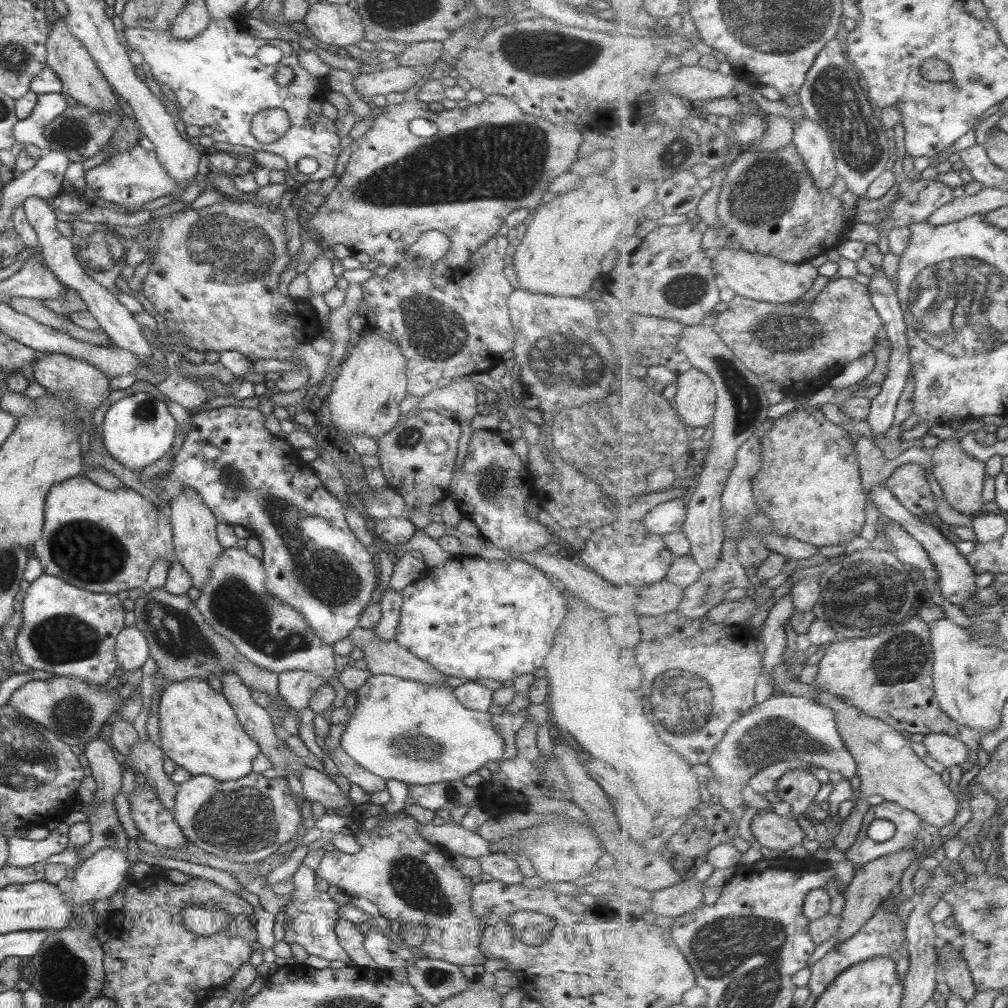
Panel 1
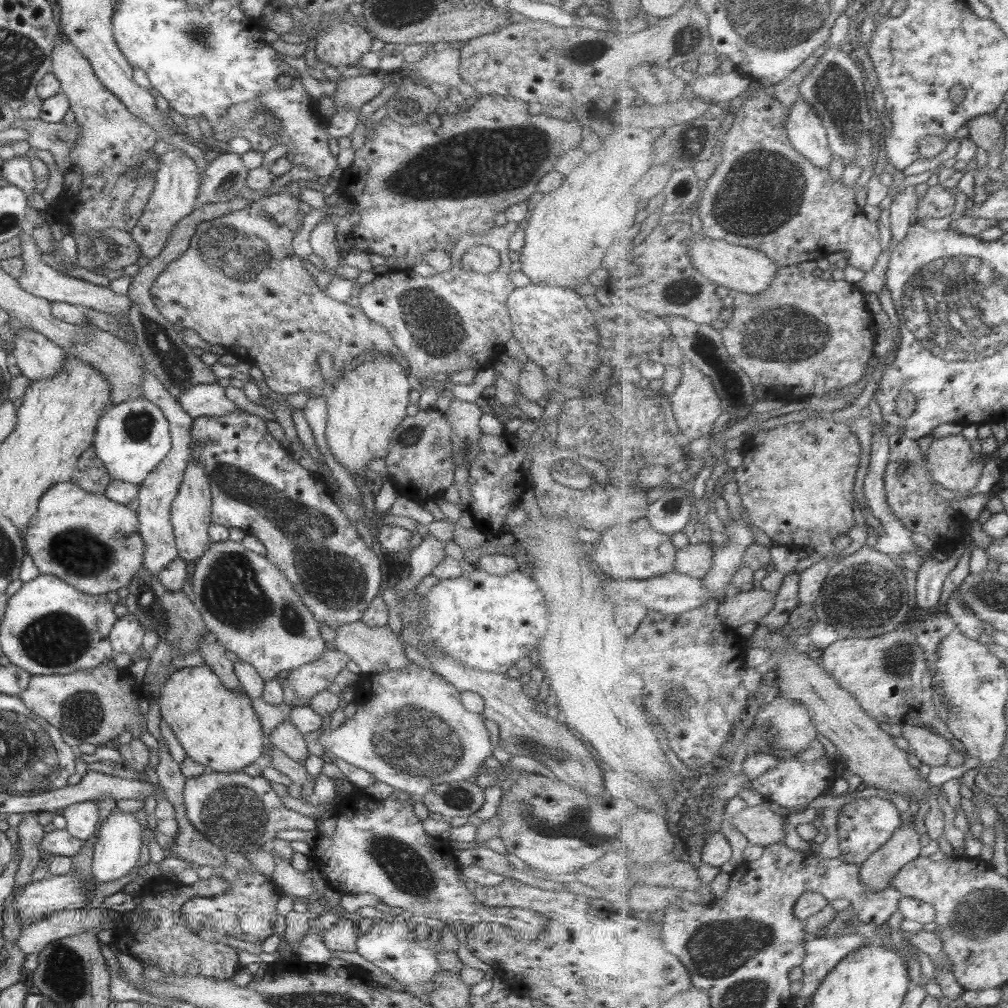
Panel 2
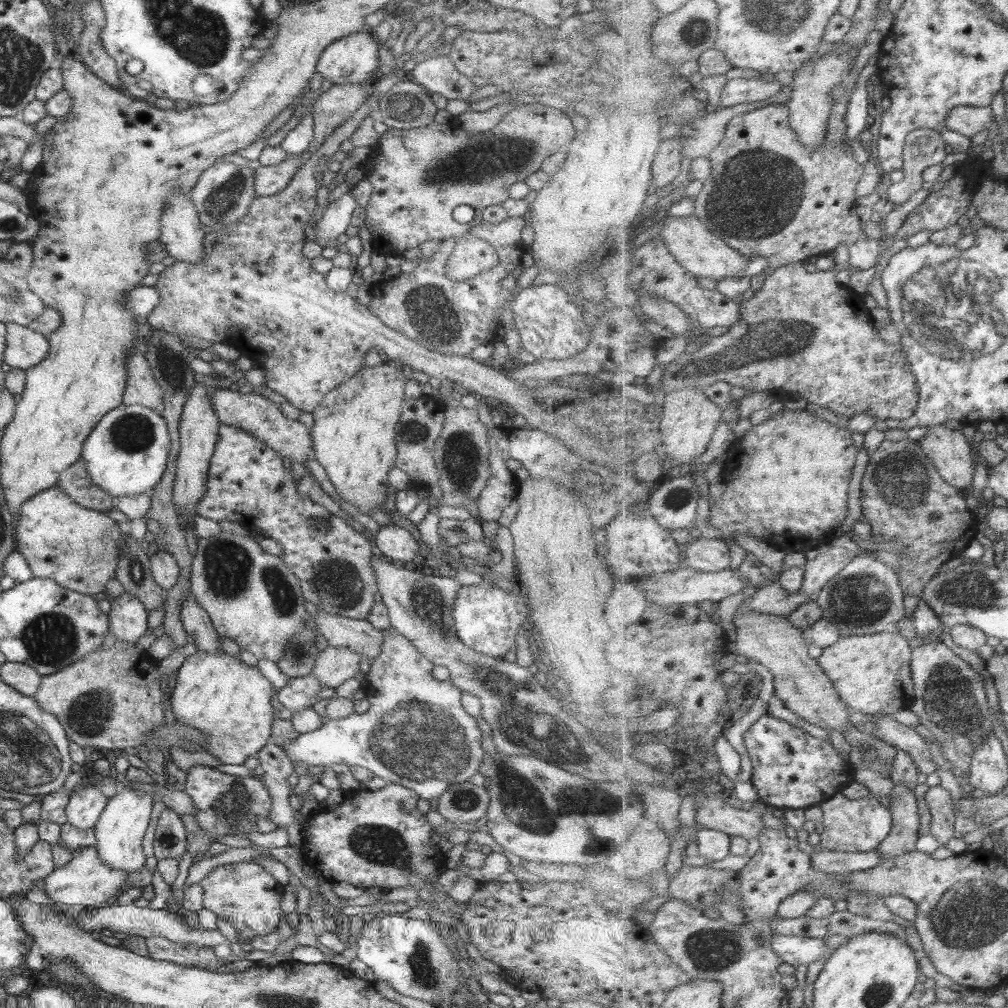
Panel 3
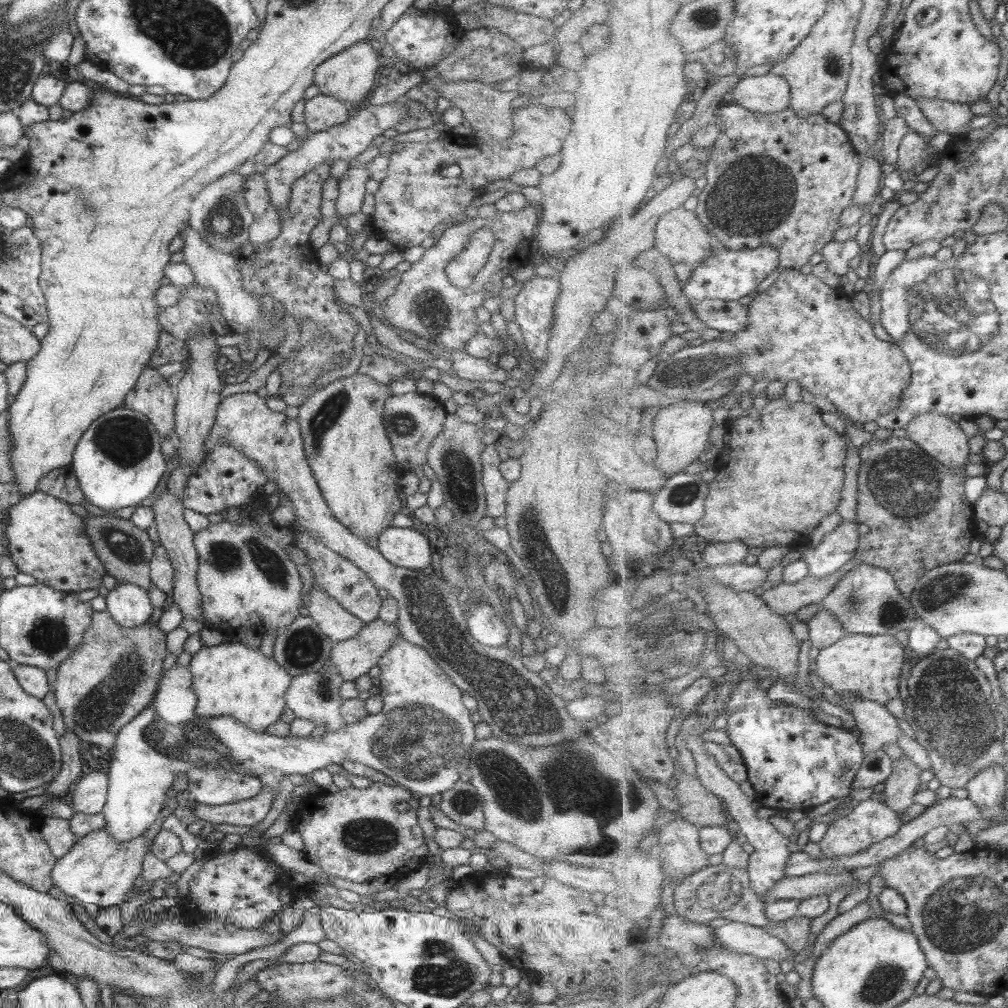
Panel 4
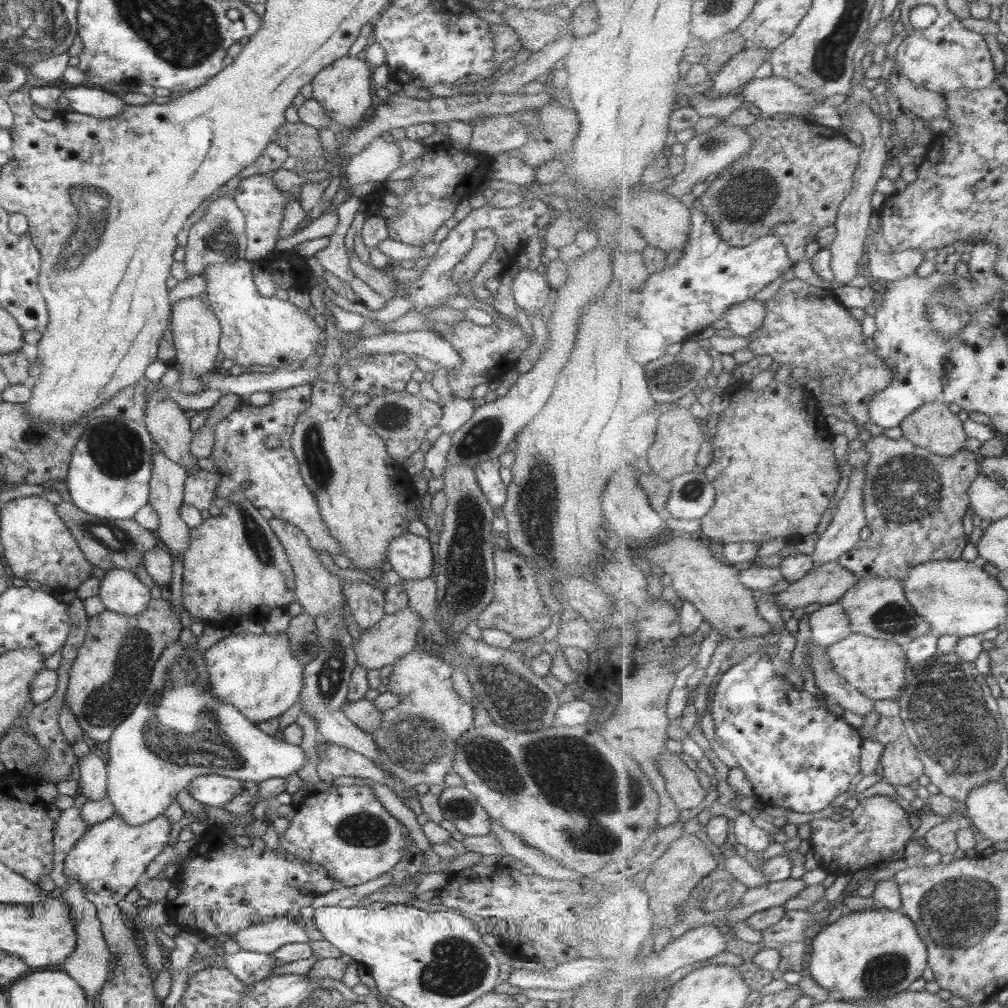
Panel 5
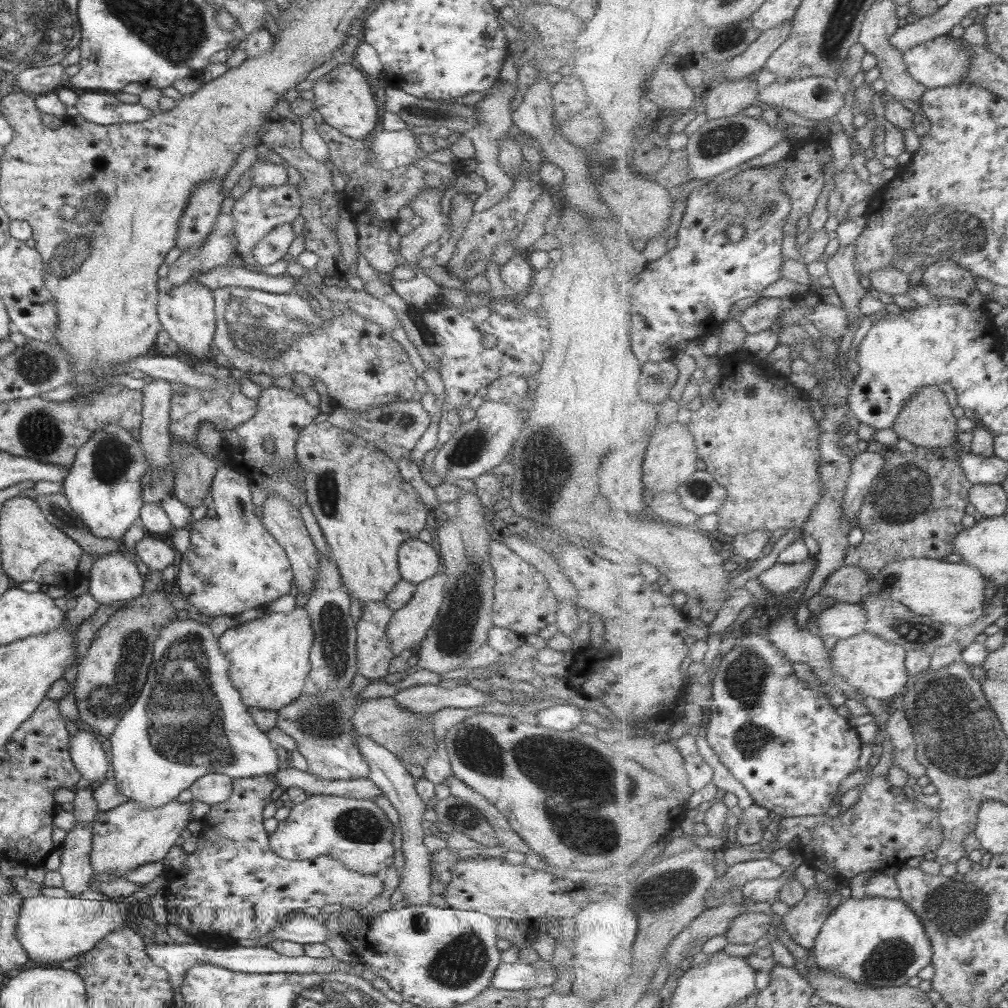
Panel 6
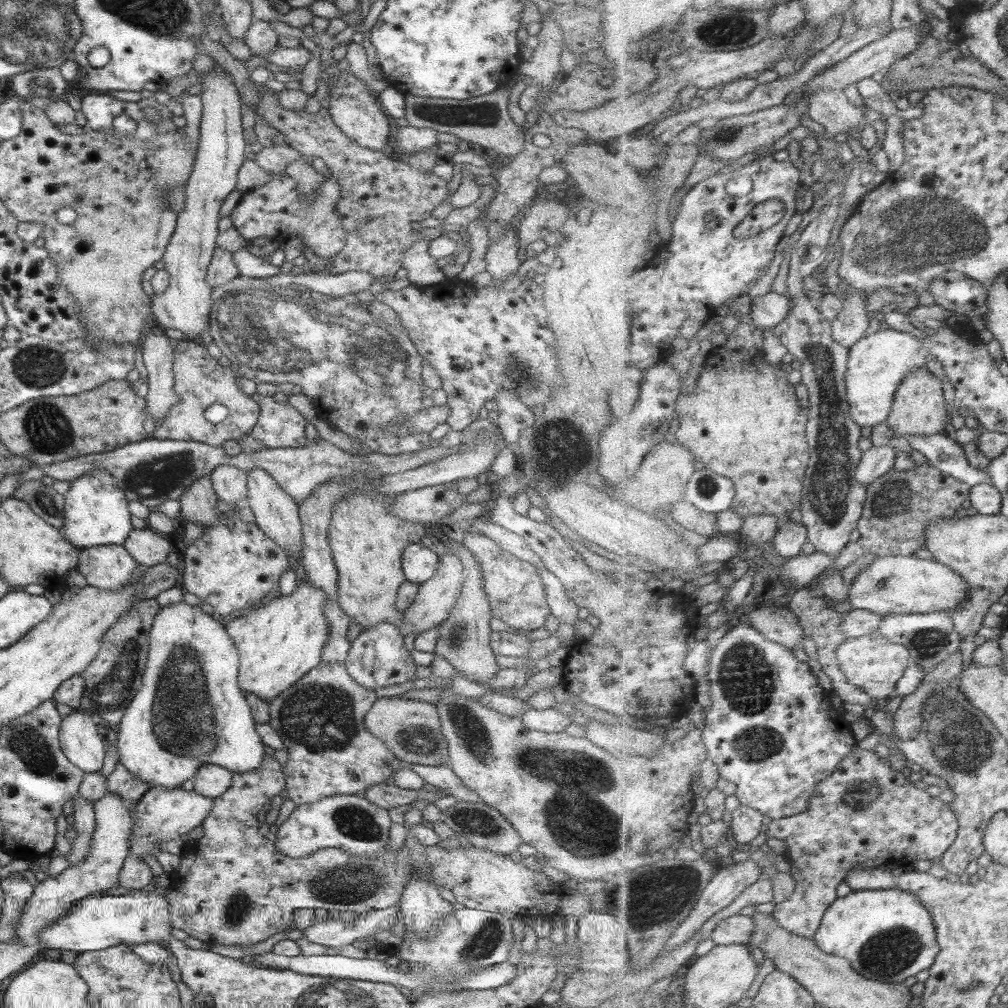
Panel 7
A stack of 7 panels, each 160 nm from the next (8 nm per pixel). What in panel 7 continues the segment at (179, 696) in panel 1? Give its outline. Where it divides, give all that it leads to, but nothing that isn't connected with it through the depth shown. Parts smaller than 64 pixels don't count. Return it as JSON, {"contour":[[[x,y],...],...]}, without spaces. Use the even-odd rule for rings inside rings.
{"contour":[[[307,580],[296,582],[289,596],[253,609],[225,624],[238,650],[237,686],[245,693],[269,702],[279,691],[289,688],[308,670],[320,664],[321,653],[330,633],[324,615],[325,594]]]}

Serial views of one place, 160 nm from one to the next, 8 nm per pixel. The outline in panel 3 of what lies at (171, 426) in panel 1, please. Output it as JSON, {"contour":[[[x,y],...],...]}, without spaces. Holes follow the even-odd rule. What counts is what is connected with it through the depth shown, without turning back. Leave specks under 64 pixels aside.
{"contour":[[[141,404],[119,405],[106,412],[83,441],[80,460],[89,481],[115,499],[151,490],[167,465],[170,438],[164,418]]]}

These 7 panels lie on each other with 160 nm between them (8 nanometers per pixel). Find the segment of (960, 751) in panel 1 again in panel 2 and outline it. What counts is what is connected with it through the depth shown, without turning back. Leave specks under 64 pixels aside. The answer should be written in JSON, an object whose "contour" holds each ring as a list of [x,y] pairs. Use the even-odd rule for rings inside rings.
{"contour":[[[904,726],[902,736],[910,741],[910,748],[919,760],[931,768],[946,765],[953,752],[951,741],[920,726]]]}

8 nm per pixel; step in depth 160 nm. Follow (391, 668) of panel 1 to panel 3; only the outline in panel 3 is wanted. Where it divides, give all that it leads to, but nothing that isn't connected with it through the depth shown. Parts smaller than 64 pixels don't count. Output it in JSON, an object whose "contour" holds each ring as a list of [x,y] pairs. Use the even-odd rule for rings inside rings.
{"contour":[[[317,609],[313,628],[323,636],[326,644],[347,647],[354,653],[361,653],[367,661],[380,651],[382,631],[373,628],[365,619],[333,616]]]}

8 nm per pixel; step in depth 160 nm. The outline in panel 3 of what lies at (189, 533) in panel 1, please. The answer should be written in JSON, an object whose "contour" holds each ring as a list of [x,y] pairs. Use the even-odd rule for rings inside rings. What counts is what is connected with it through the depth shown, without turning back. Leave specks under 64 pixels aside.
{"contour":[[[196,383],[189,389],[182,404],[182,411],[178,424],[179,453],[176,457],[176,470],[172,487],[173,508],[177,516],[177,524],[183,532],[188,526],[193,526],[193,518],[197,518],[195,503],[201,500],[205,494],[205,482],[209,460],[217,442],[218,421],[214,413],[210,394],[216,390],[216,386],[207,386],[203,383]]]}

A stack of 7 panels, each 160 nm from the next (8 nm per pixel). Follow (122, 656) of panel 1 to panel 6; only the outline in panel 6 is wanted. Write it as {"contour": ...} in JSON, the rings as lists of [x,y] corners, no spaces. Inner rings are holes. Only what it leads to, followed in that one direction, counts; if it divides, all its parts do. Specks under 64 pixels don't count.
{"contour":[[[112,552],[93,559],[89,570],[87,593],[99,605],[129,602],[147,589],[135,564],[122,552]]]}

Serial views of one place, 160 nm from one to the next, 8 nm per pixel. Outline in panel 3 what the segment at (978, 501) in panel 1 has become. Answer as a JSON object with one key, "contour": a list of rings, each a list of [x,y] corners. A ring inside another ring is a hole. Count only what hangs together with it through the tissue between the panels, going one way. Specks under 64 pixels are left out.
{"contour":[[[933,425],[926,436],[919,439],[919,444],[945,481],[948,481],[949,484],[960,490],[966,490],[971,486],[973,476],[975,476],[973,462],[976,462],[977,459],[971,453],[971,446],[969,446],[967,438],[960,430],[960,426]]]}

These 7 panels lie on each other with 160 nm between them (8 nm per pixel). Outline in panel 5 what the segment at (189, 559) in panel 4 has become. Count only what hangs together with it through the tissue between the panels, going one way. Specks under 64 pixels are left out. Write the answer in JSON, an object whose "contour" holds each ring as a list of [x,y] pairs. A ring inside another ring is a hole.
{"contour":[[[153,445],[153,456],[151,456],[151,468],[147,504],[155,510],[155,514],[157,514],[159,520],[159,525],[157,525],[157,529],[155,530],[157,543],[167,546],[171,550],[171,553],[169,553],[171,556],[179,554],[180,558],[182,558],[182,552],[188,545],[188,535],[190,532],[183,521],[179,519],[179,506],[182,503],[183,483],[185,483],[187,473],[185,473],[185,468],[165,458],[155,445]]]}

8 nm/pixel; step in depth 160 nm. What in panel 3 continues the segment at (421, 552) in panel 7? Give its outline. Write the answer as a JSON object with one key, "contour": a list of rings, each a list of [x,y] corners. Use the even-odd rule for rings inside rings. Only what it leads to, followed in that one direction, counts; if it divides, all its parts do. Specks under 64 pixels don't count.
{"contour":[[[388,524],[373,533],[374,549],[390,560],[409,562],[417,556],[419,545],[413,536],[399,528]]]}

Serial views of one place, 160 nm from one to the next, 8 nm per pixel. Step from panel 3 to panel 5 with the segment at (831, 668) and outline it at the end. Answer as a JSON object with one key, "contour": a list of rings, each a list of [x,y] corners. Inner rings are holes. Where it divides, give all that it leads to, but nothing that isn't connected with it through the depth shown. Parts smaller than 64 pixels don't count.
{"contour":[[[851,633],[847,638],[826,649],[827,656],[847,682],[873,700],[887,700],[900,696],[906,685],[905,664],[910,664],[905,648],[892,640],[876,639],[866,634]]]}

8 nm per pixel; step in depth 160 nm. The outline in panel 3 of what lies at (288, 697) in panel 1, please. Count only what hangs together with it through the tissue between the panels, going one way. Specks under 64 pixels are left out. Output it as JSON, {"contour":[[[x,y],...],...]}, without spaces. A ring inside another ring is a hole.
{"contour":[[[327,645],[317,655],[309,675],[319,679],[322,686],[335,689],[360,672],[359,660],[363,658],[361,653],[354,653],[347,647]]]}

